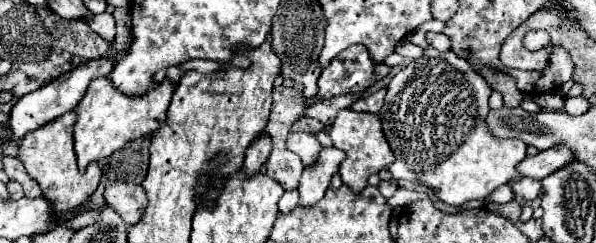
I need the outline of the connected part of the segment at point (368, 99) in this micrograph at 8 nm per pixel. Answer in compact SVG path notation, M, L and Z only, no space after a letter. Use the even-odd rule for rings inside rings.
M385 88L377 90L377 92L369 92L367 96L359 98L357 102L353 102L351 108L353 108L355 112L371 112L371 114L377 114L379 108L383 106L383 96L385 96L385 92L387 92Z

